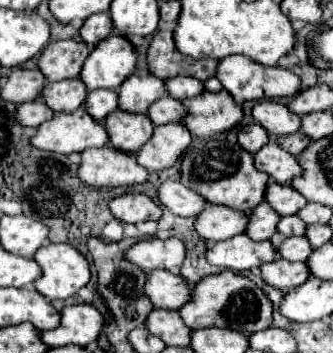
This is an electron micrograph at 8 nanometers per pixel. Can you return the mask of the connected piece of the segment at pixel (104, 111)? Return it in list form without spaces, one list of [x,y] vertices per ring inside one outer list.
[[[96,89],[90,91],[84,103],[84,109],[94,121],[104,121],[108,113],[112,113],[118,107],[118,93],[110,89]]]

